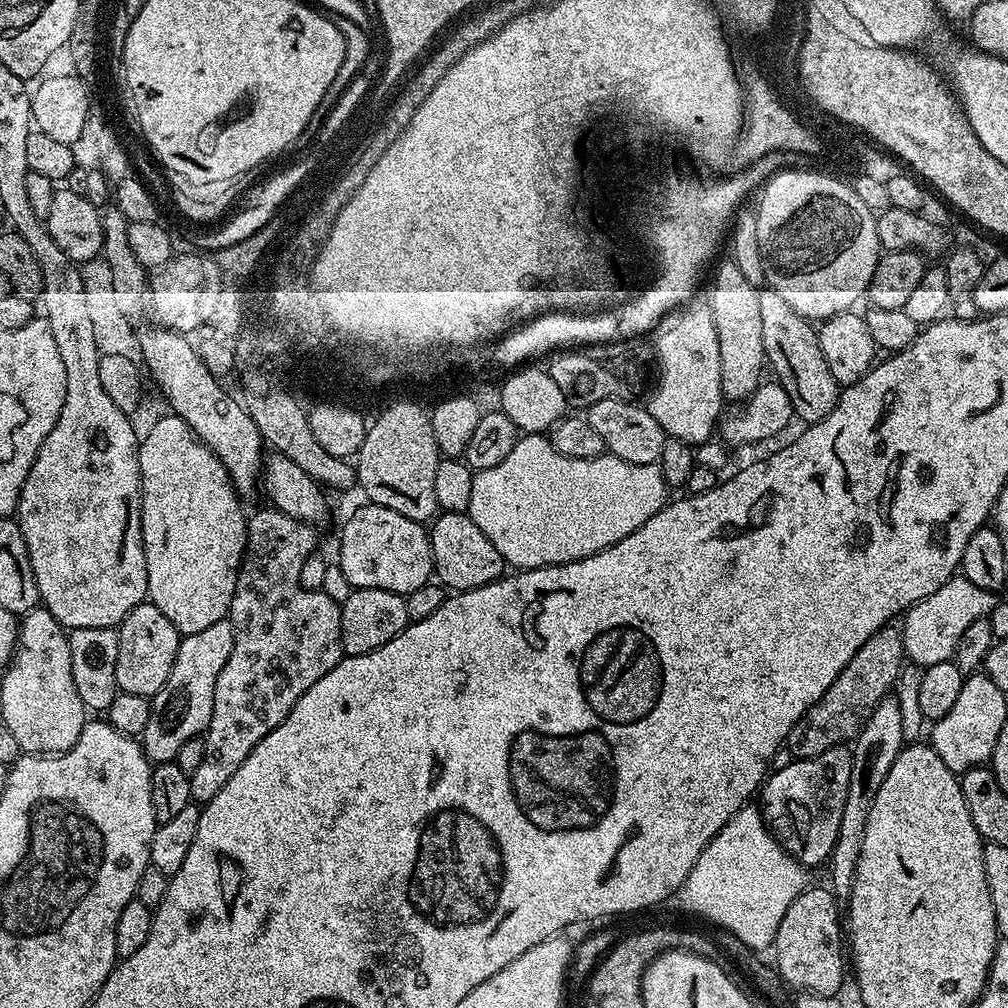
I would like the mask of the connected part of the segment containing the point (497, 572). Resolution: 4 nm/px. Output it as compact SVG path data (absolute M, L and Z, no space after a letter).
M440 512L431 521L430 539L434 576L445 589L469 592L505 575L506 565L502 554L494 550L490 538L486 538L486 534L474 526L467 512Z

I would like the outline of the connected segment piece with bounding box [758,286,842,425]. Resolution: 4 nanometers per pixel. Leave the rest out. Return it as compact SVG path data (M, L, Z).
M764 286L759 289L758 301L762 317L762 346L765 361L772 364L775 379L790 394L793 413L804 419L805 425L824 420L840 400L841 385L837 384L826 358L822 358L822 346L813 321L807 320L798 310L792 309L778 294L778 290Z

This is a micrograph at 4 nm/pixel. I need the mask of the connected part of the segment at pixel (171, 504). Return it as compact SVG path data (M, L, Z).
M167 415L139 441L140 529L146 554L147 599L170 618L181 637L186 637L227 617L236 574L248 547L248 516L226 466L192 433L181 416Z

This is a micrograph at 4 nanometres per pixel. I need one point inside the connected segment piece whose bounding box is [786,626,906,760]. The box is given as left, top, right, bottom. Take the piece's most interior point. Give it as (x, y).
(838, 716)

